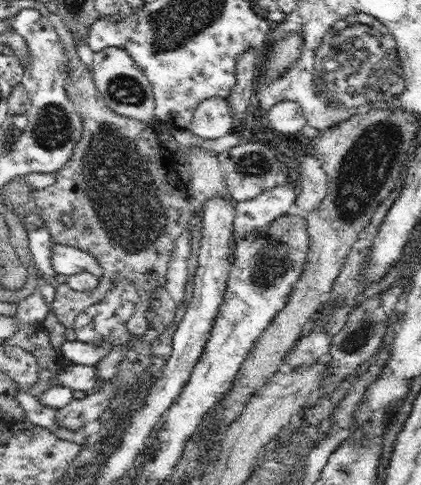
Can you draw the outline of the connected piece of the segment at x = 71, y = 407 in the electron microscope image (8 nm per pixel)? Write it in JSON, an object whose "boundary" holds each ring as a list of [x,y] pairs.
{"boundary":[[[104,381],[99,392],[88,392],[81,400],[71,400],[67,406],[58,410],[56,420],[60,428],[77,430],[100,416],[109,409],[110,401],[116,394],[116,384]]]}

